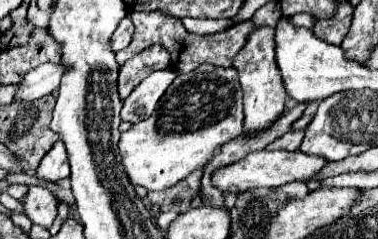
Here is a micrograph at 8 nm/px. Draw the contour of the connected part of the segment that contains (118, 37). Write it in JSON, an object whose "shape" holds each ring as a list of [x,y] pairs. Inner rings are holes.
{"shape":[[[125,16],[125,18],[121,20],[121,24],[119,24],[119,28],[117,28],[117,30],[115,30],[115,34],[113,34],[113,50],[115,50],[115,52],[123,50],[123,48],[131,42],[133,30],[135,30],[135,26],[133,26],[131,18],[129,18],[129,16]]]}

